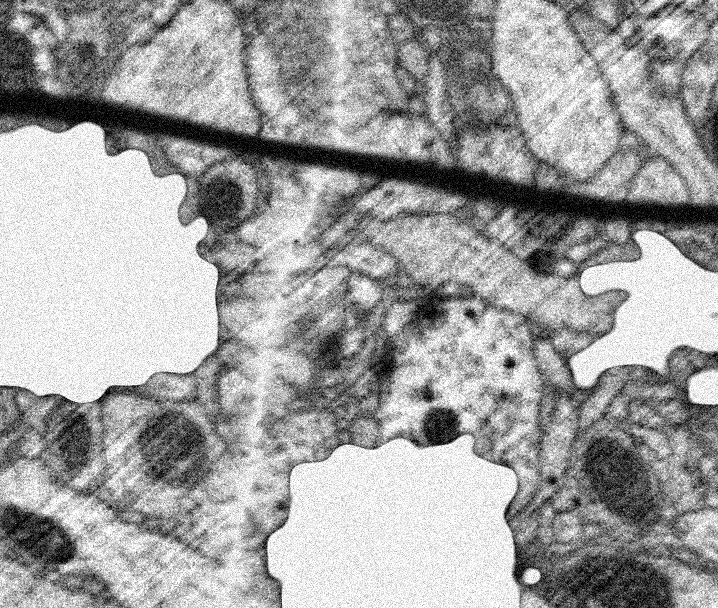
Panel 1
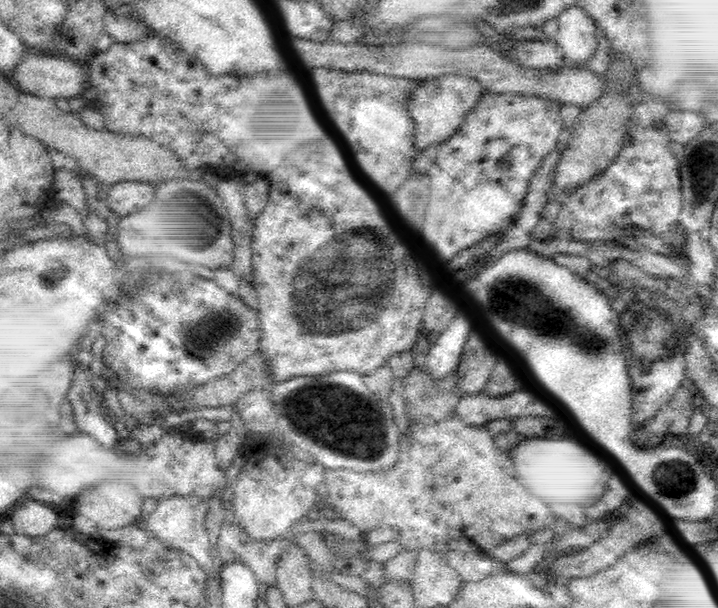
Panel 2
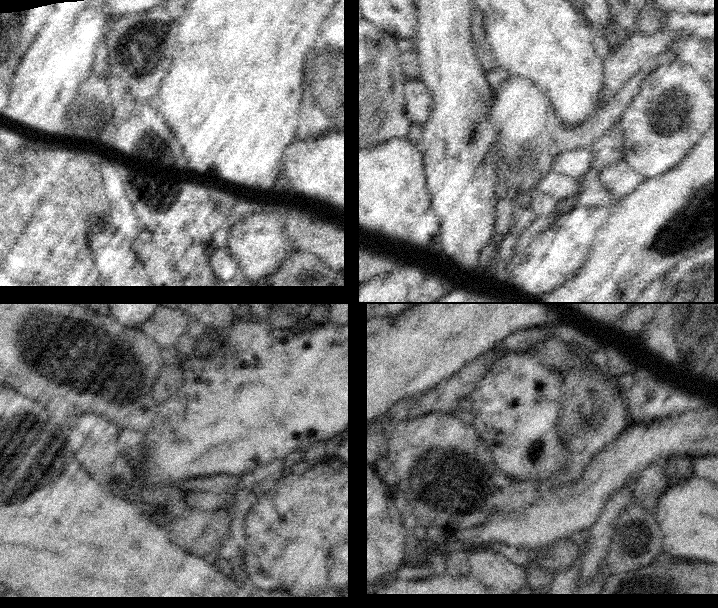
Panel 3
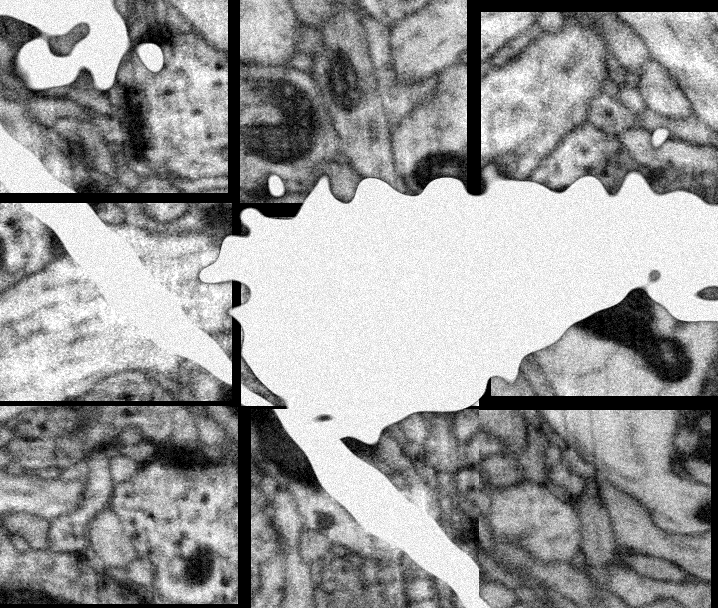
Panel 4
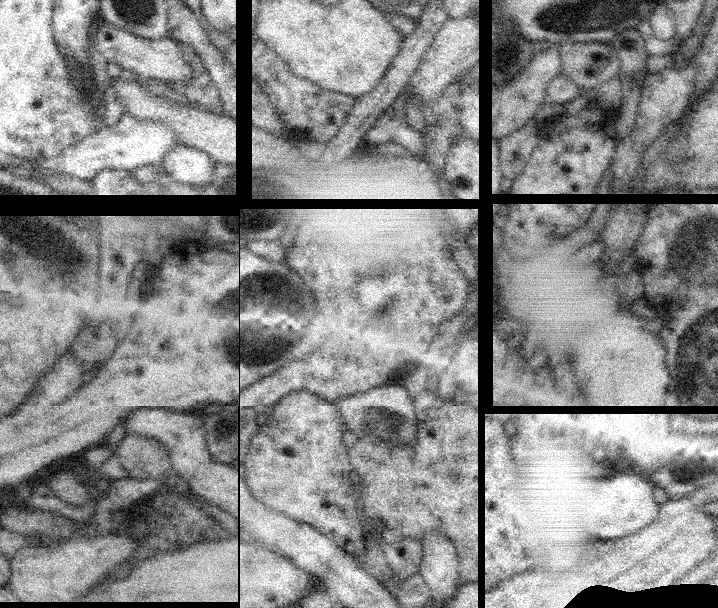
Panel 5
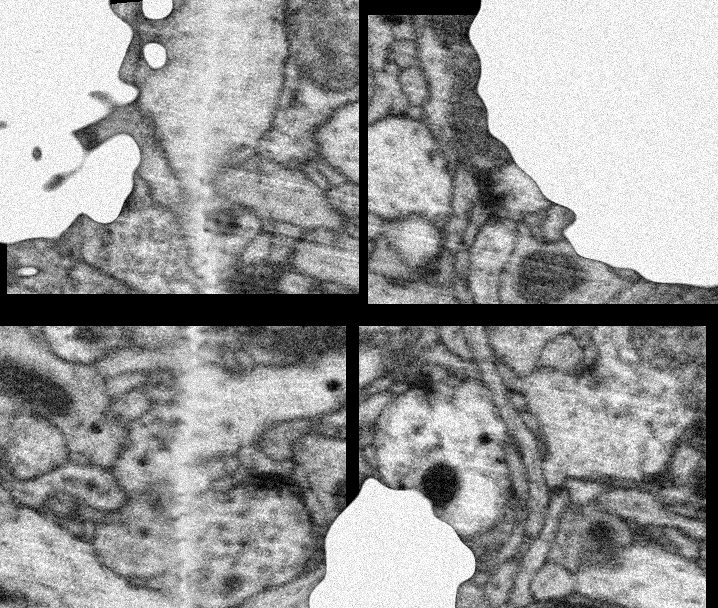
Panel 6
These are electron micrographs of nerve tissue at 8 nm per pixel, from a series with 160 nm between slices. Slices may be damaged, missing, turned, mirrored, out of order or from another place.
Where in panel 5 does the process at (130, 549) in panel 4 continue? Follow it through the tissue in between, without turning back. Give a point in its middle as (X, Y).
(144, 456)

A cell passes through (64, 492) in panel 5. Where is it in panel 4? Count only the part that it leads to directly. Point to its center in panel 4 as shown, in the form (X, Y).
(35, 528)

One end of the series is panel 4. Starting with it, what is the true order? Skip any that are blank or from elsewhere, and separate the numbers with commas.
4, 2, 5, 3, 6, 1

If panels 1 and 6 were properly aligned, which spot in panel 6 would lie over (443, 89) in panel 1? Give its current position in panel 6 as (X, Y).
(455, 111)

